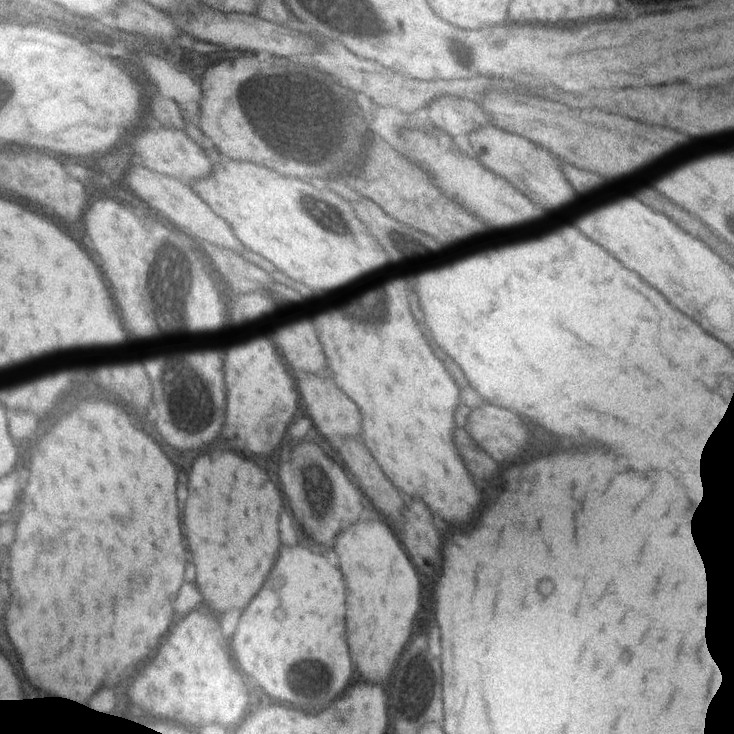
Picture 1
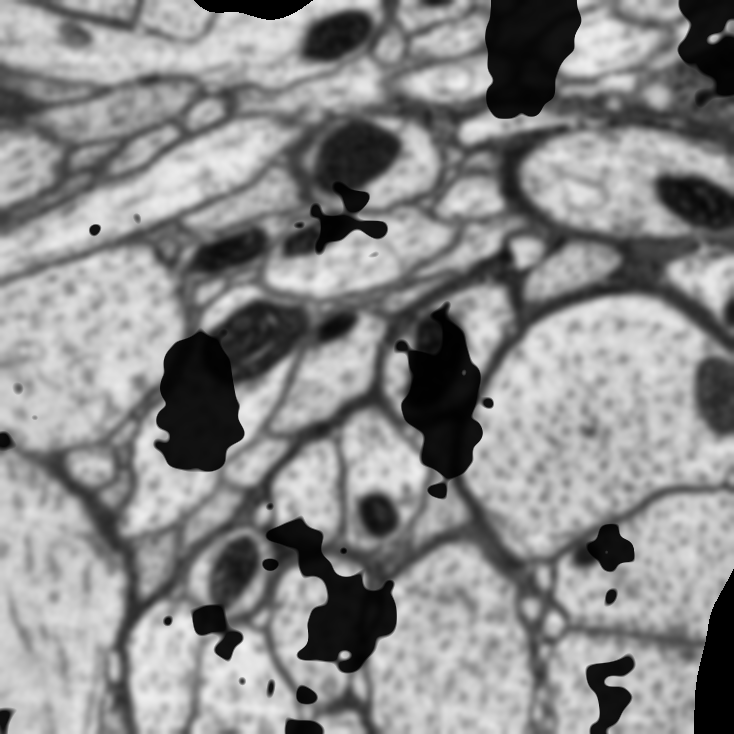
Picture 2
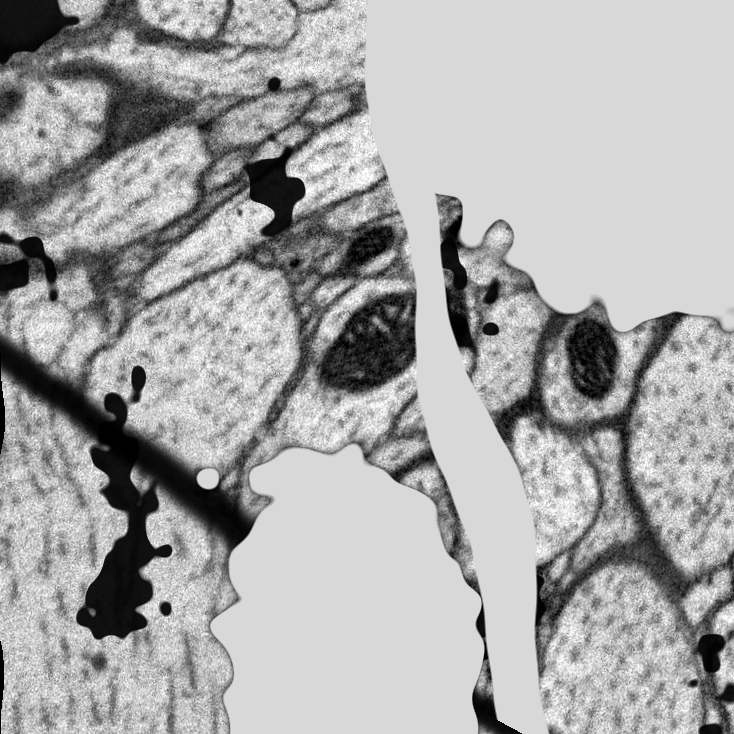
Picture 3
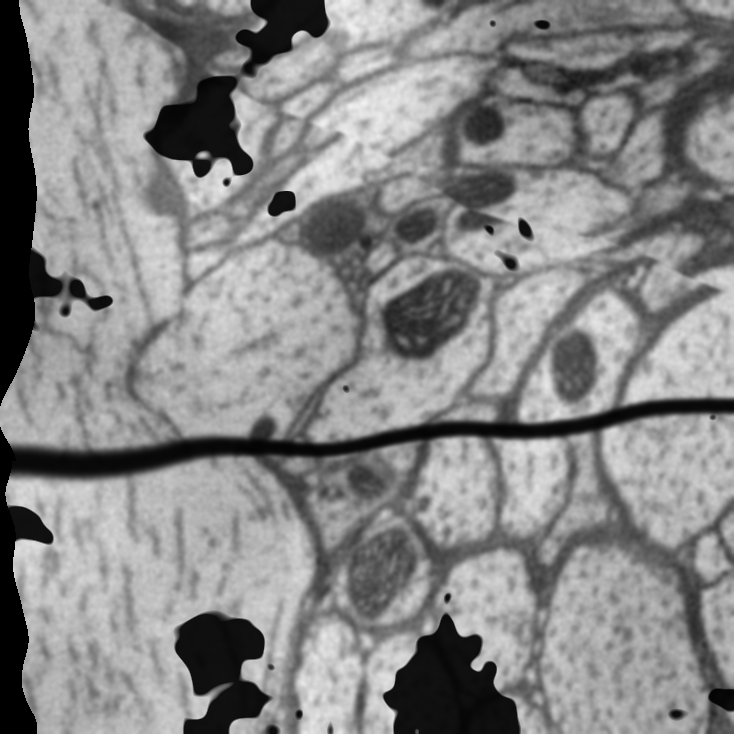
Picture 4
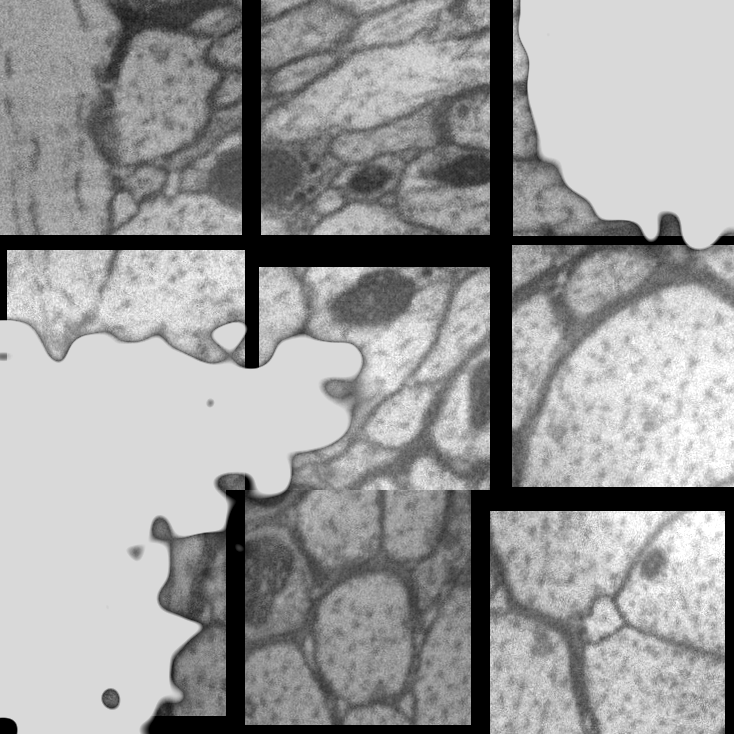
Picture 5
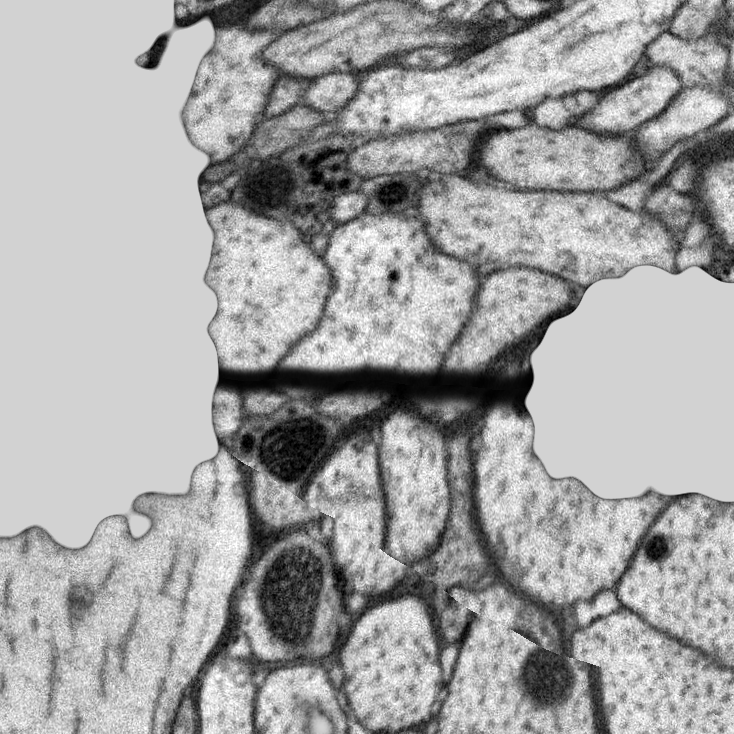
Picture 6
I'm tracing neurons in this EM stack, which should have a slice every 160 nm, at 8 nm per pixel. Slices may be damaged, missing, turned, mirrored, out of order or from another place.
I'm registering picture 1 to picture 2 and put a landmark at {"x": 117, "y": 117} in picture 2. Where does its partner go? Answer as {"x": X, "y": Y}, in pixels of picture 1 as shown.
{"x": 521, "y": 113}

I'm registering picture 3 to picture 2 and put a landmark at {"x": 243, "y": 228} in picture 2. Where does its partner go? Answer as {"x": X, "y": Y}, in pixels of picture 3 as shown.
{"x": 351, "y": 240}

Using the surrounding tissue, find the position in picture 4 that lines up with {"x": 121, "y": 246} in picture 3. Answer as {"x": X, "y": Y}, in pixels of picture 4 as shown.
{"x": 152, "y": 228}

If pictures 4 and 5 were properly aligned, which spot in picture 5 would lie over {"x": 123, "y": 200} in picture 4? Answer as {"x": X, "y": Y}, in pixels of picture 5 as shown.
{"x": 38, "y": 159}

